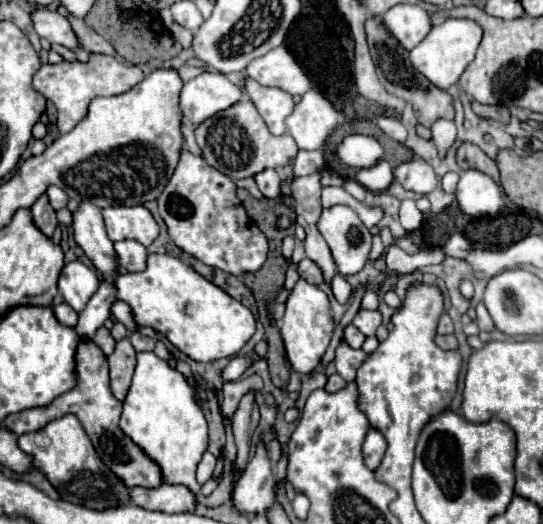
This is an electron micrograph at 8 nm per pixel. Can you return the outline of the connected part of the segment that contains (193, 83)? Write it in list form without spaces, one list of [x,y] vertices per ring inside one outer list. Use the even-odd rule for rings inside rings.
[[[203,72],[183,84],[179,108],[187,122],[199,126],[203,120],[229,108],[243,98],[241,90],[219,72]]]

